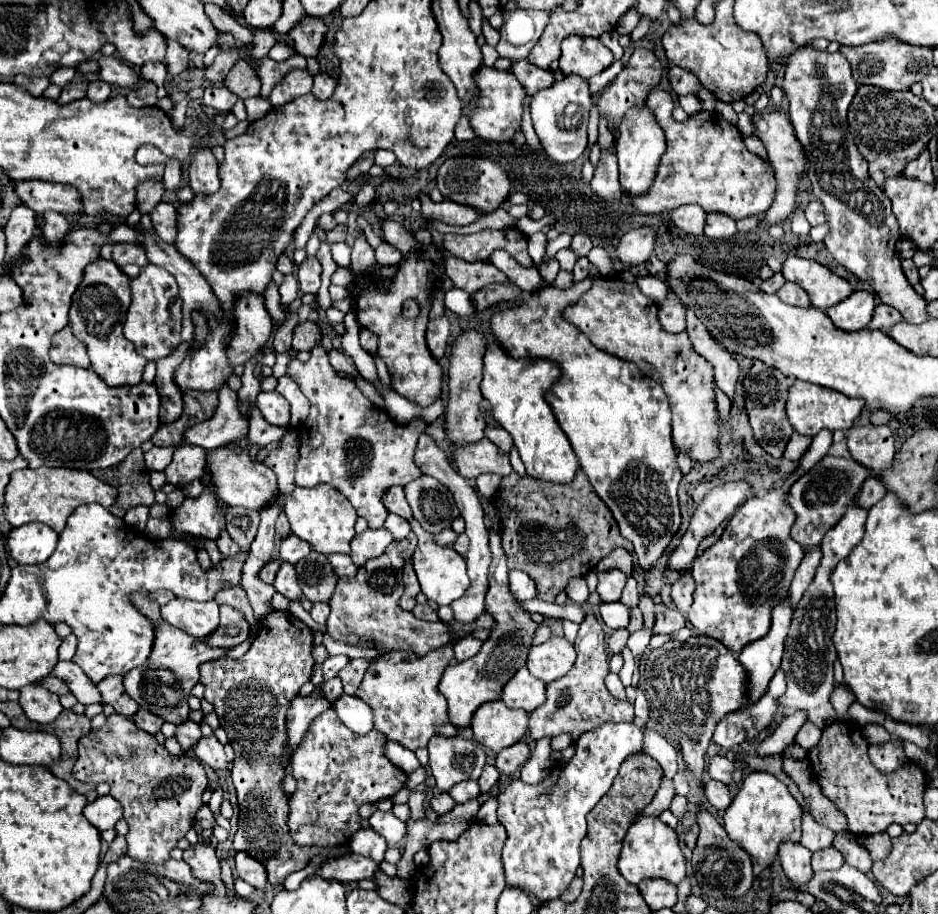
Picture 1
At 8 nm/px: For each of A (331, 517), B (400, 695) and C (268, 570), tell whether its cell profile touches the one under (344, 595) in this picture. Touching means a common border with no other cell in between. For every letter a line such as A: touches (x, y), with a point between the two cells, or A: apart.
A: apart
B: touches (413, 653)
C: apart

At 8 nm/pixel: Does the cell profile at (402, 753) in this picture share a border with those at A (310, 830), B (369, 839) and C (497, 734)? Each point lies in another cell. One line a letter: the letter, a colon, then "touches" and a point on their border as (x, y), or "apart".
A: touches (391, 761)
B: apart
C: apart

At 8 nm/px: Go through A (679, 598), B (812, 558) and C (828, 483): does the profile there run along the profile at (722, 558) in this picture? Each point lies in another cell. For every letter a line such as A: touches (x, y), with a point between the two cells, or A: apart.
A: touches (693, 591)
B: touches (794, 574)
C: touches (793, 509)

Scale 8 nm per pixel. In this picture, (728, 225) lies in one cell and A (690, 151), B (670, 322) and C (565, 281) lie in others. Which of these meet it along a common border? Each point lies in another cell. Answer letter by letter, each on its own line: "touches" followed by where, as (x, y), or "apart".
A: touches (724, 213)
B: apart
C: apart

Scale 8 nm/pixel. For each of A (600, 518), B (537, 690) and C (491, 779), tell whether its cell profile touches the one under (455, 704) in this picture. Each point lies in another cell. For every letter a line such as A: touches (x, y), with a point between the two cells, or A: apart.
A: touches (503, 550)
B: touches (509, 680)
C: apart

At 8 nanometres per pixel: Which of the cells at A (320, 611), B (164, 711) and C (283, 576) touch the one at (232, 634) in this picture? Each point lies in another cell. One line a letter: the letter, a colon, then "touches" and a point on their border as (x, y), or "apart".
A: apart
B: touches (214, 646)
C: apart

